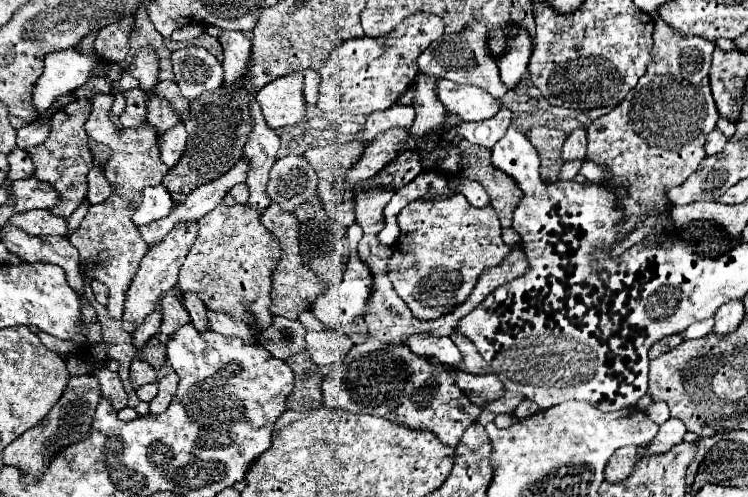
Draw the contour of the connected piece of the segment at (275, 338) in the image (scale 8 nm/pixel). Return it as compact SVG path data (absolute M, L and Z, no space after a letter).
M274 317L272 325L258 333L258 343L266 347L272 357L286 359L298 351L302 351L304 345L304 325L296 319L286 317Z

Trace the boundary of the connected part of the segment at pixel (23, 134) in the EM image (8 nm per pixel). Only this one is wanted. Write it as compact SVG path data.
M34 119L30 125L18 129L18 147L20 149L28 149L30 145L38 145L42 141L46 141L50 133L50 119Z

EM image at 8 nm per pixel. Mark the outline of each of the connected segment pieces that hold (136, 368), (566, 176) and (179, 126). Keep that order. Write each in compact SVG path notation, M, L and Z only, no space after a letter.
M138 357L132 359L132 365L130 365L130 383L132 383L134 389L140 389L142 385L156 383L156 381L158 381L158 377L156 377L154 369L146 361L142 361Z
M584 159L566 161L566 163L564 163L564 167L562 167L562 173L560 173L560 179L562 179L562 181L570 181L570 179L574 179L574 177L576 177L576 173L580 171L582 163L584 163Z
M176 123L172 129L162 133L158 137L158 147L160 147L160 161L166 163L168 167L176 165L184 153L184 147L186 147L184 123Z

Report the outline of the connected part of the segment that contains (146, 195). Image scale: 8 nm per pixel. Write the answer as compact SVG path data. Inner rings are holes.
M158 185L158 187L146 187L142 191L142 203L140 207L134 211L132 215L132 221L136 225L148 225L156 219L162 219L166 217L172 209L174 209L174 201L168 193L168 189L164 185Z

